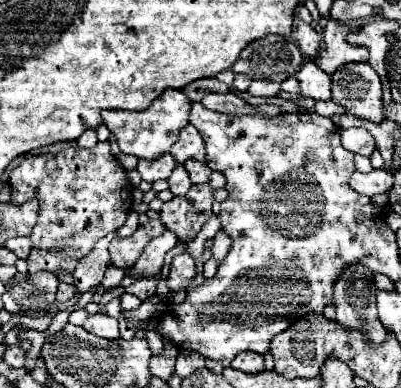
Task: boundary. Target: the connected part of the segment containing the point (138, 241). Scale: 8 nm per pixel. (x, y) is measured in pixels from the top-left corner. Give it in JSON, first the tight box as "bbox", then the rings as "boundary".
{"bbox":[109,220,167,268],"boundary":[[[149,220],[147,224],[139,224],[139,228],[127,236],[127,238],[115,238],[109,244],[109,254],[113,260],[113,266],[117,268],[131,268],[135,264],[135,260],[141,256],[143,248],[149,244],[149,240],[153,240],[155,236],[163,234],[167,228],[163,228],[161,220]]]}

